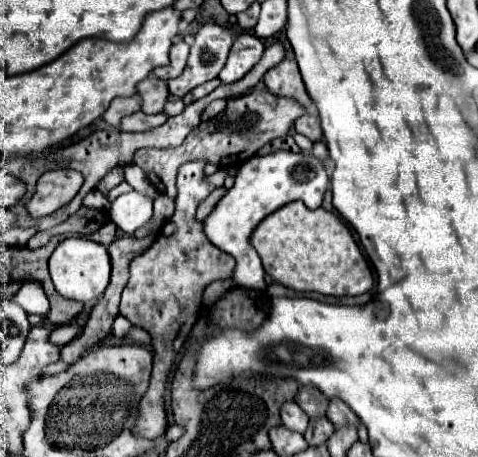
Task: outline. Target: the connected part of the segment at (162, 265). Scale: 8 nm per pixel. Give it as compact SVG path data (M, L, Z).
M194 160L182 164L178 170L178 194L176 194L176 212L170 222L162 228L156 242L140 256L130 262L130 280L122 292L120 314L126 316L134 326L144 328L152 336L154 348L154 372L148 392L140 400L140 414L136 424L142 424L142 432L164 432L166 430L166 412L164 412L164 386L168 370L174 362L174 356L188 342L192 326L198 318L202 306L202 292L208 284L216 280L232 278L236 260L218 250L204 234L202 222L196 222L198 204L212 192L212 186L206 180L204 172L206 160Z

